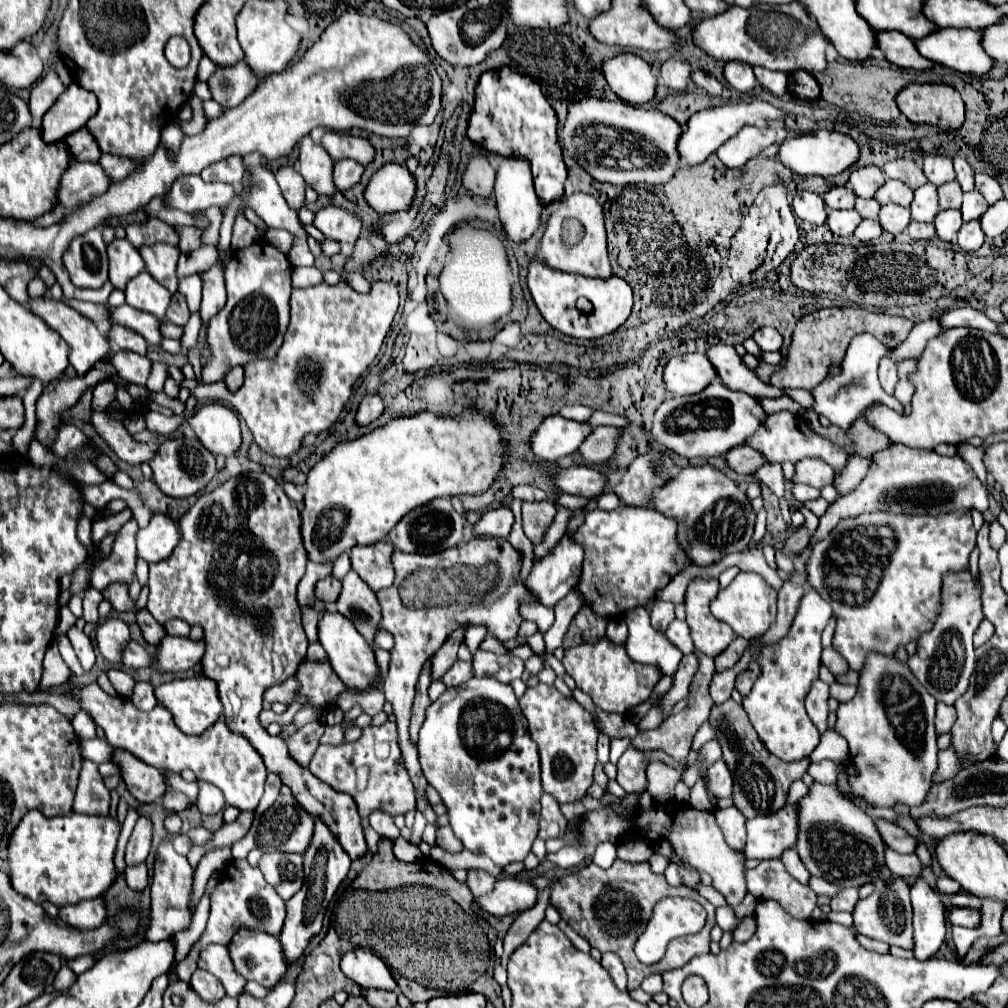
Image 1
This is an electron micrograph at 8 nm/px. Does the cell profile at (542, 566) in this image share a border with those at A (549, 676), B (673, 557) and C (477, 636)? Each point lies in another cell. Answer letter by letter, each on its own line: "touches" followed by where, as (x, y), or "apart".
A: apart
B: touches (582, 559)
C: apart

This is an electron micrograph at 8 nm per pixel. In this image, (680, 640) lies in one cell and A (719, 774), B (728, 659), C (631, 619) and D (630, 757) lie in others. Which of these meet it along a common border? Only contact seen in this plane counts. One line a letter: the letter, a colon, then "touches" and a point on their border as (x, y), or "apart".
A: apart
B: apart
C: touches (674, 644)
D: apart

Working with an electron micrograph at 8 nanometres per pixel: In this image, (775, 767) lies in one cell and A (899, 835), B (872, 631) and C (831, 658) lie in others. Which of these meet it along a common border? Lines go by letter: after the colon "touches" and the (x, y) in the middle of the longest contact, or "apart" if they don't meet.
A: apart
B: apart
C: apart

